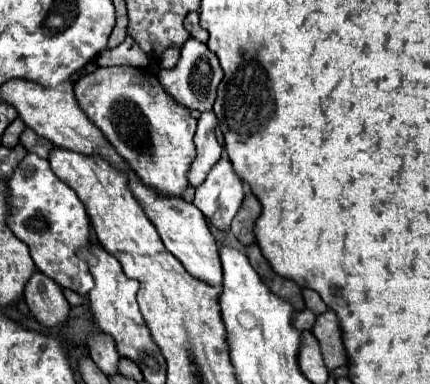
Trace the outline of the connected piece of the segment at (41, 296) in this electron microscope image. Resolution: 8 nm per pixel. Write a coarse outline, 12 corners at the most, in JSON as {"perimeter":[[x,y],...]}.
{"perimeter":[[34,272],[24,290],[32,316],[48,328],[68,322],[62,288]]}

